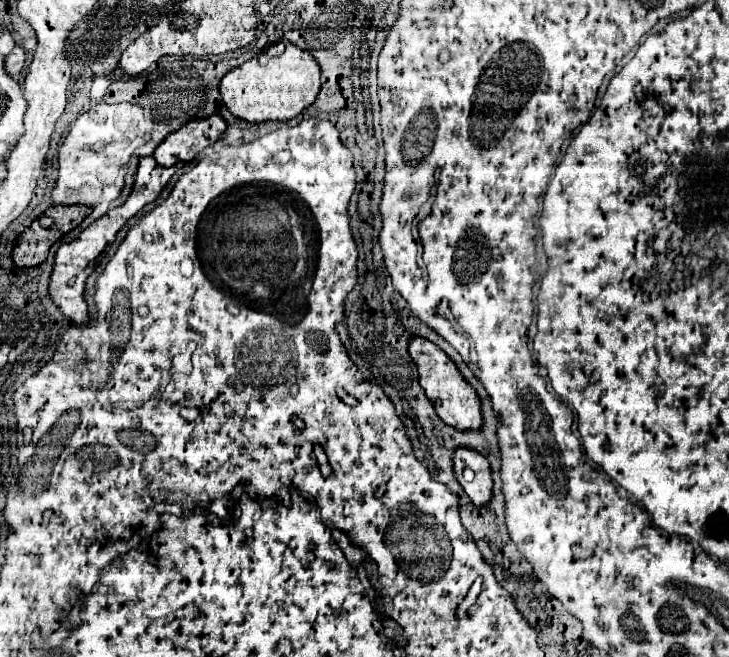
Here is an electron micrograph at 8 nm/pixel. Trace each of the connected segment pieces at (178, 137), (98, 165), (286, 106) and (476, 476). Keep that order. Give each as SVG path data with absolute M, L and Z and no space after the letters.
M208 116L186 122L176 132L170 132L154 152L154 158L162 166L174 166L176 162L190 162L200 150L214 144L226 128L220 116Z
M94 104L70 128L58 154L58 180L52 188L54 204L84 204L94 206L118 198L124 186L126 162L138 146L142 146L154 124L146 110L136 104Z
M288 42L286 52L266 66L260 66L256 58L232 68L220 80L220 96L226 108L242 120L266 122L288 120L308 108L320 90L320 68L316 60L302 48Z
M456 448L454 456L454 476L470 496L476 506L482 506L492 496L492 478L490 478L490 464L488 460L474 452L472 448Z

